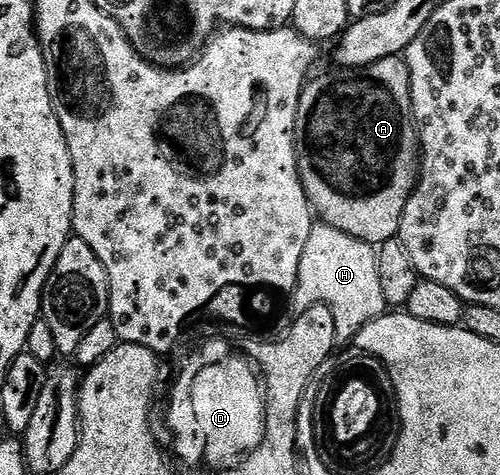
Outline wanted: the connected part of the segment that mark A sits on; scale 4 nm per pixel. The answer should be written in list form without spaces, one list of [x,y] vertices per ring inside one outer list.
[[[398,56],[381,58],[381,62],[364,68],[335,72],[316,75],[303,86],[295,123],[299,177],[314,215],[322,223],[378,246],[398,237],[405,206],[419,179],[421,149],[415,117],[411,115],[411,75],[406,59]]]

